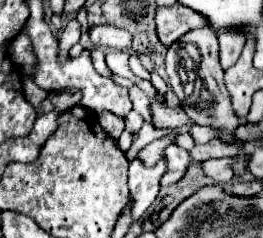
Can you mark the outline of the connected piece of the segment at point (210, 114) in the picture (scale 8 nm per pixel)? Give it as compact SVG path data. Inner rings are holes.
M204 26L192 30L184 34L180 40L176 40L176 44L172 44L166 54L166 74L174 94L180 100L180 106L184 108L192 124L214 128L216 138L226 144L236 142L234 132L240 126L240 122L232 108L228 90L224 86L224 70L218 64L218 40L212 28Z

